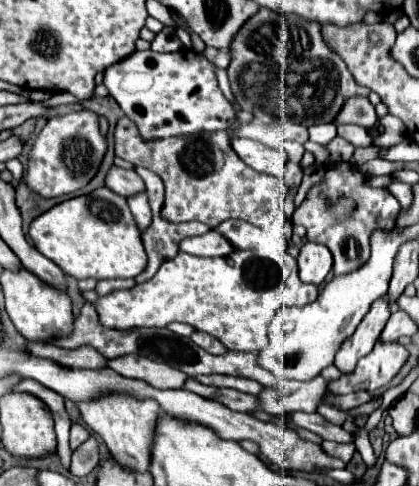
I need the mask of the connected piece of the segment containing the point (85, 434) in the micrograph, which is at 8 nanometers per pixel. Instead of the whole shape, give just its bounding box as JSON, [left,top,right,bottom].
[71,423,89,449]

